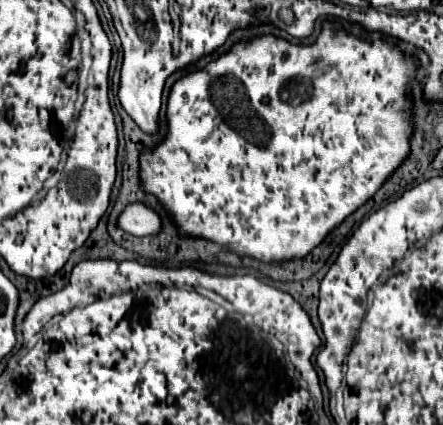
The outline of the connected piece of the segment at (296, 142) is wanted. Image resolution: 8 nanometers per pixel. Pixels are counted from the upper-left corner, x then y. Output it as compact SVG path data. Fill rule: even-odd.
M329 20L321 22L321 34L311 46L297 46L291 44L289 40L269 36L269 34L259 36L255 40L247 40L243 44L241 42L233 44L231 50L219 54L205 68L187 72L171 86L167 98L167 114L165 114L167 136L155 148L143 148L139 154L141 190L157 198L161 208L169 214L171 222L177 226L179 236L205 238L225 246L229 252L241 258L249 256L267 264L305 258L315 246L319 246L325 240L325 236L333 228L337 228L349 214L353 214L359 206L363 206L369 198L373 198L375 192L389 180L389 176L393 176L393 170L401 166L401 160L407 158L407 150L411 148L409 140L413 132L413 124L409 122L409 118L413 118L413 100L409 94L409 84L419 68L421 68L419 58L409 56L399 46L389 44L387 40L379 40L379 42L363 40L353 32L347 32L343 24L329 22Z

